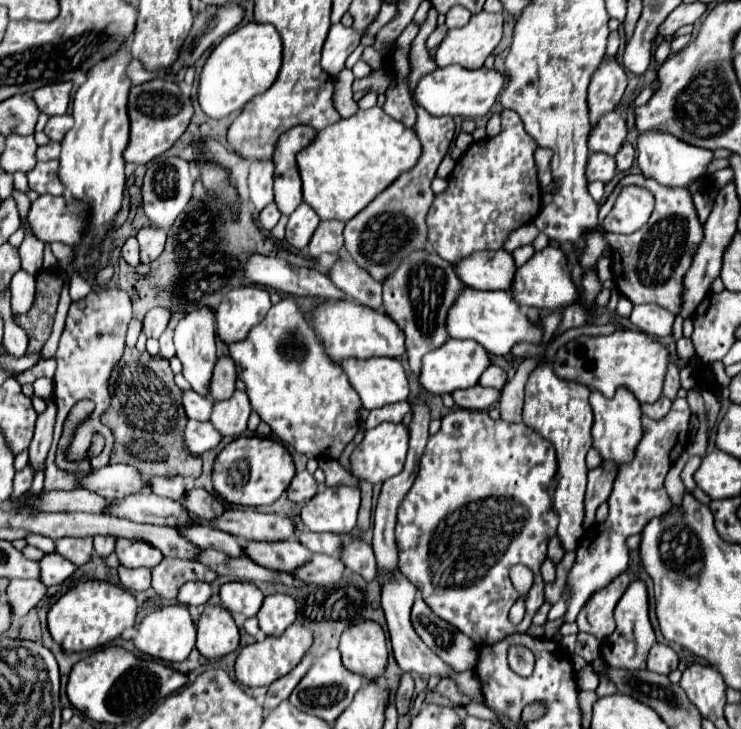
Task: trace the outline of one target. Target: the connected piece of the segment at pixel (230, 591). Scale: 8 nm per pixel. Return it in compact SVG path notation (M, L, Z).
M228 582L220 588L220 600L222 606L232 614L244 614L250 618L258 614L264 596L250 582Z

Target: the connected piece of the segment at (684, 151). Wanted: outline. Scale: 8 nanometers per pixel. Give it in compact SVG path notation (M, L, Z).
M644 130L638 132L638 168L646 178L654 178L662 186L688 186L696 178L706 176L706 164L712 160L710 150L702 150L700 146L690 146L688 142L678 142L666 130Z

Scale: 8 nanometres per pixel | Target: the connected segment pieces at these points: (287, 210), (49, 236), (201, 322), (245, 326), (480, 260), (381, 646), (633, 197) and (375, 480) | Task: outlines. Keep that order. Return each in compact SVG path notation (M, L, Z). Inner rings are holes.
M294 126L282 134L274 152L274 200L282 214L292 214L302 202L302 182L296 166L296 152L300 152L316 130L310 126Z
M44 194L32 202L28 210L30 230L44 244L64 242L78 244L82 238L82 230L86 226L86 206L80 202L72 202L70 206L62 196Z
M198 308L190 314L186 314L176 330L174 330L174 346L176 346L176 356L182 362L182 376L190 382L192 390L196 394L202 394L204 398L210 398L210 378L212 370L216 364L216 338L214 338L214 320L210 308Z
M242 286L230 290L216 310L218 336L224 342L246 338L248 330L264 320L270 306L270 294L260 286Z
M482 250L456 264L460 280L476 290L510 290L516 262L506 250Z
M360 622L354 626L348 626L340 638L340 654L342 654L342 664L356 674L362 674L368 682L376 682L378 678L384 676L386 672L386 636L384 630L376 622Z
M625 186L617 198L614 208L604 220L606 232L632 234L648 222L654 208L654 196L645 188Z
M378 424L376 428L368 430L362 438L362 442L352 450L350 454L350 474L354 474L358 480L366 480L370 484L382 484L384 480L396 476L402 472L404 460L408 450L408 428L404 424Z

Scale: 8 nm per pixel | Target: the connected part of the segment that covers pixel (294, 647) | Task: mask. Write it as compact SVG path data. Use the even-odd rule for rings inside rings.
M292 624L290 630L286 630L282 636L268 636L262 642L244 646L236 658L236 680L246 688L270 686L274 680L286 676L292 668L296 668L310 646L312 646L312 632L300 624Z

